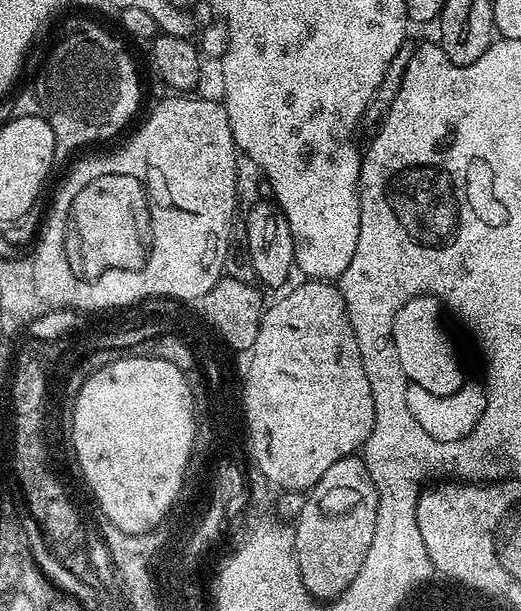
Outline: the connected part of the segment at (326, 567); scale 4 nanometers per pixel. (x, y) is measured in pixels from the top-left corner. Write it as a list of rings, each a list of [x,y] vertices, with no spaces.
[[[348,455],[337,459],[316,485],[310,486],[309,492],[303,497],[303,506],[298,517],[293,521],[295,535],[295,559],[299,564],[299,574],[307,577],[307,585],[315,589],[315,593],[335,593],[339,585],[347,582],[347,577],[355,574],[355,565],[369,551],[369,543],[373,543],[373,531],[377,527],[377,507],[379,493],[371,481],[371,475],[364,458],[359,455]]]

